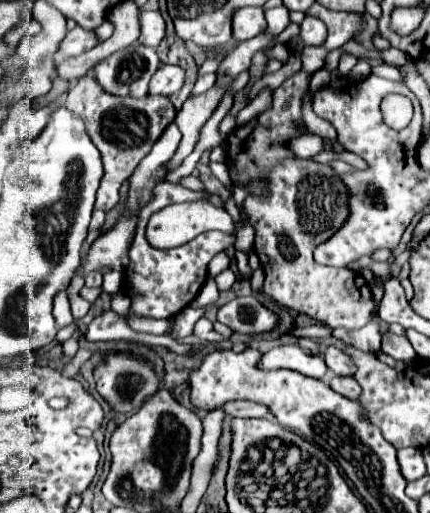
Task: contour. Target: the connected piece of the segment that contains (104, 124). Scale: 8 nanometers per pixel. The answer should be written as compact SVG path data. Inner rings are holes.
M83 76L73 90L69 90L65 104L69 112L77 114L85 122L85 132L97 146L103 160L103 178L97 192L95 208L109 212L119 202L119 188L131 176L131 170L149 154L155 138L163 134L167 122L175 118L175 108L169 98L115 98L107 94L91 76Z

